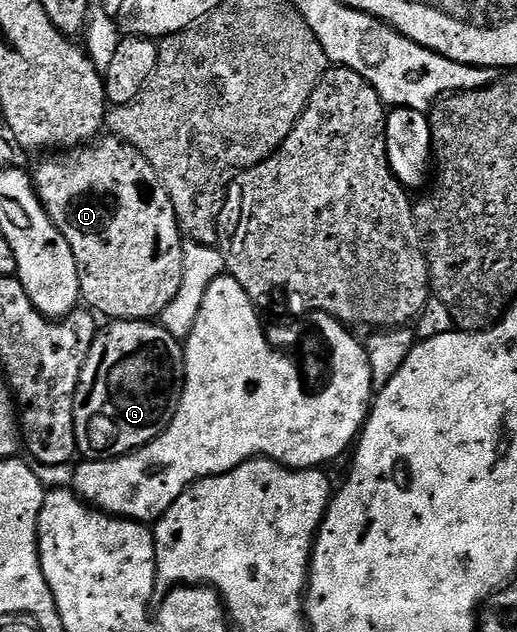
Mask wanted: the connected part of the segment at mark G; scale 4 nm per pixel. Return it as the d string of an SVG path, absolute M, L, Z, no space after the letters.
M113 320L108 325L91 344L73 405L77 452L82 459L90 462L118 458L159 437L171 424L185 387L184 345L175 336L171 336L171 332L167 332L164 326L153 320Z

